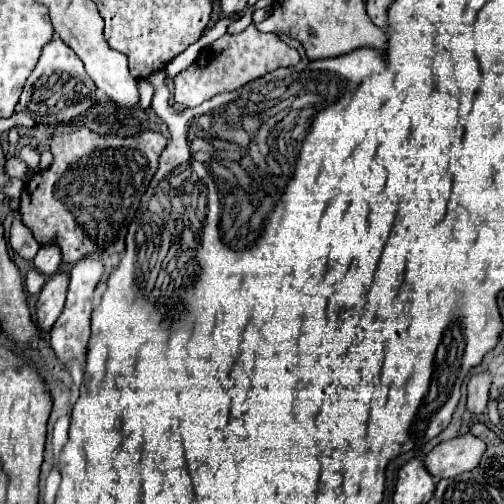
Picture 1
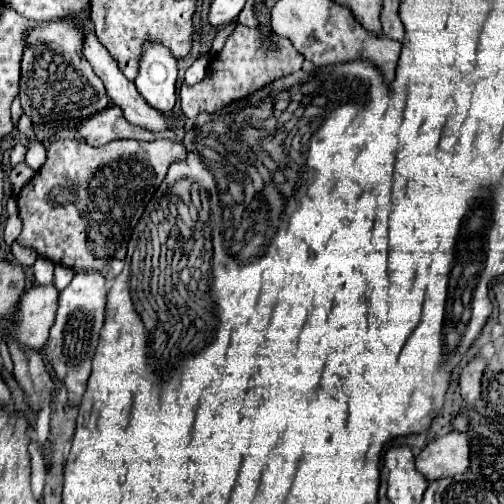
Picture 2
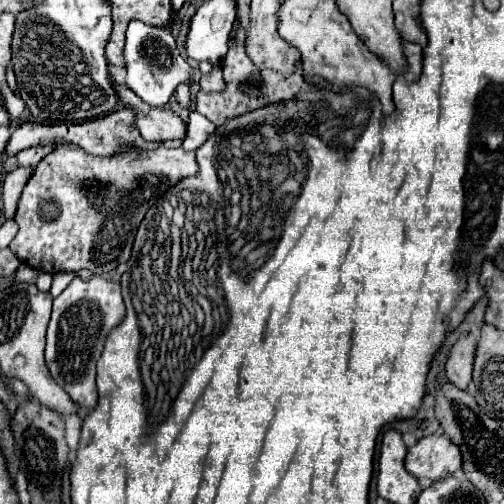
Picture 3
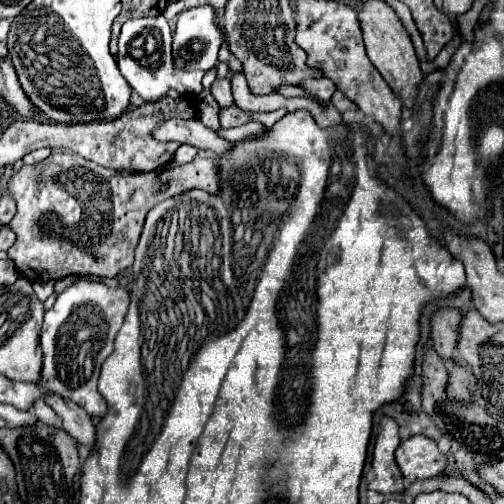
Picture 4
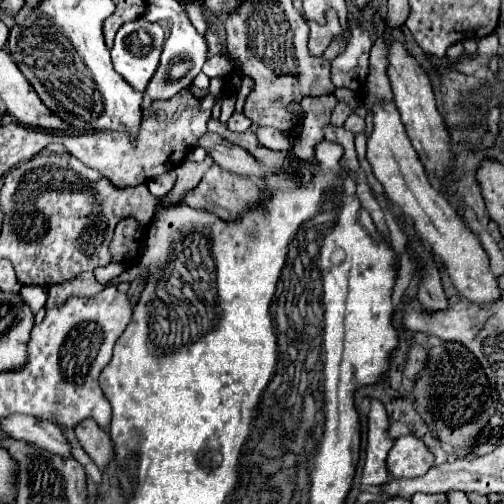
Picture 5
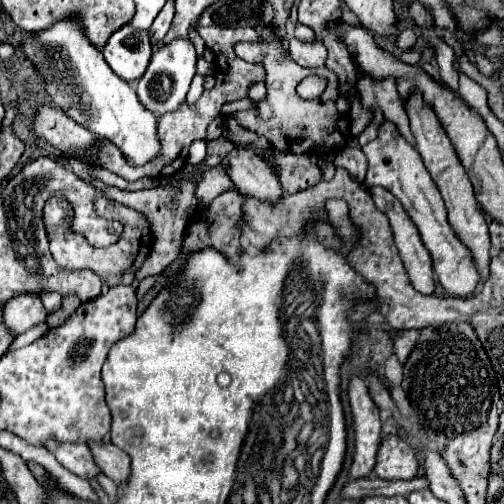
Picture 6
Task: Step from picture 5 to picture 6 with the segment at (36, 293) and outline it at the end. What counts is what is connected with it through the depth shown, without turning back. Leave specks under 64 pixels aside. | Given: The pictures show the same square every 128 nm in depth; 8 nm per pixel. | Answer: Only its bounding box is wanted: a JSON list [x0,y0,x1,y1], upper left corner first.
[2,294,48,336]

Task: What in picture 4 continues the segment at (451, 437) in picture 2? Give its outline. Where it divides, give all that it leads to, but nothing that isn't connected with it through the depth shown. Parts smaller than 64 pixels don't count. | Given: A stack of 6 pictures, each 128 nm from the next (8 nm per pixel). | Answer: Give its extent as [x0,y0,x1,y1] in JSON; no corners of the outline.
[396,436,448,482]

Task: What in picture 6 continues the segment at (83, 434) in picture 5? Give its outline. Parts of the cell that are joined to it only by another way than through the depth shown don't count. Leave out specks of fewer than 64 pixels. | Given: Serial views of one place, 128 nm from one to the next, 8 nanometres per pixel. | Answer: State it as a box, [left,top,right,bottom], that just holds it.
[88,442,130,486]

